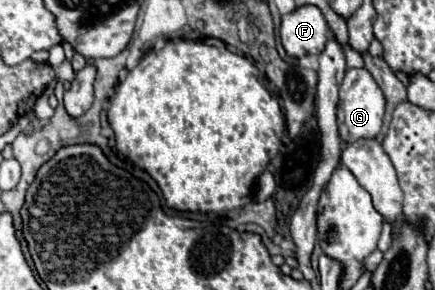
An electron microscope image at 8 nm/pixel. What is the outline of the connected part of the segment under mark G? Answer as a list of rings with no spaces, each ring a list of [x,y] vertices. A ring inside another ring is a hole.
[[[347,69],[345,79],[339,87],[339,107],[337,107],[337,123],[339,137],[345,143],[353,143],[357,139],[375,139],[381,131],[385,113],[385,97],[377,87],[375,79],[365,69]]]

